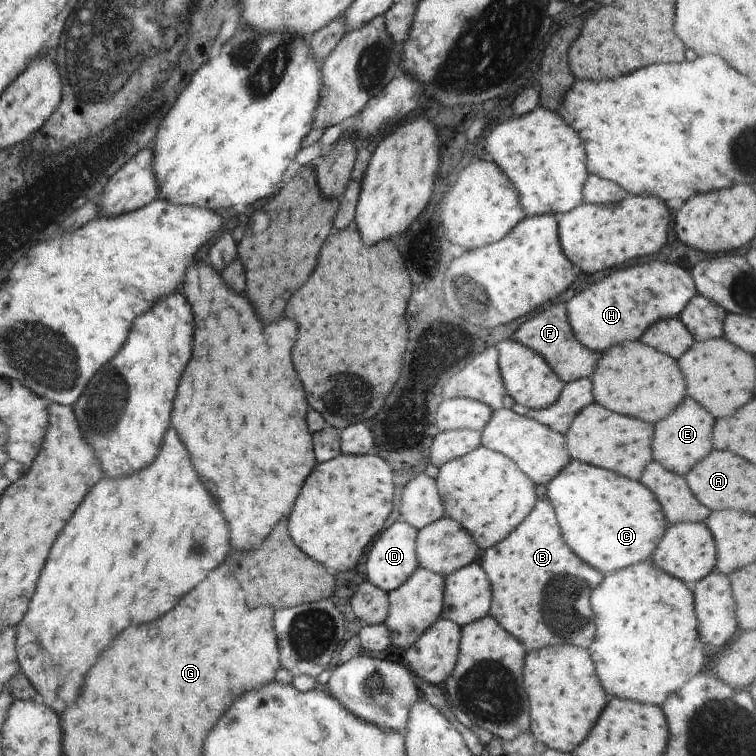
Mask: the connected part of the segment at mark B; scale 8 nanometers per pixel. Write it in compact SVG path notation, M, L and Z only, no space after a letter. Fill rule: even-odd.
M537 499L534 510L526 516L526 520L504 537L502 542L490 546L479 556L482 570L486 572L492 592L492 602L489 615L509 632L516 640L519 640L527 651L540 650L546 646L563 644L576 644L588 648L594 638L594 612L590 610L588 596L590 592L602 582L602 574L582 560L566 546L562 540L555 512L549 501ZM568 584L570 584L570 618L568 618ZM584 594L584 602L578 604L578 598Z

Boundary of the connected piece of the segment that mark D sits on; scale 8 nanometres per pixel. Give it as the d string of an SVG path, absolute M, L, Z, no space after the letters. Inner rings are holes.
M399 519L390 527L385 528L382 534L380 533L378 540L372 544L372 548L369 548L368 560L366 560L366 578L370 584L389 593L402 586L414 574L414 570L419 565L416 554L418 531L411 524Z

